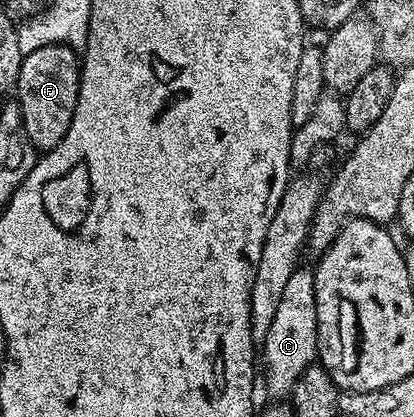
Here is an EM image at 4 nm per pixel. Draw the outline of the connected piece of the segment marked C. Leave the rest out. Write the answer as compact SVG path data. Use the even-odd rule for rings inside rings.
M297 267L282 290L274 319L262 342L262 381L268 384L272 399L284 399L292 392L297 379L318 357L316 328L318 327L318 303L316 302L316 275L311 268Z

